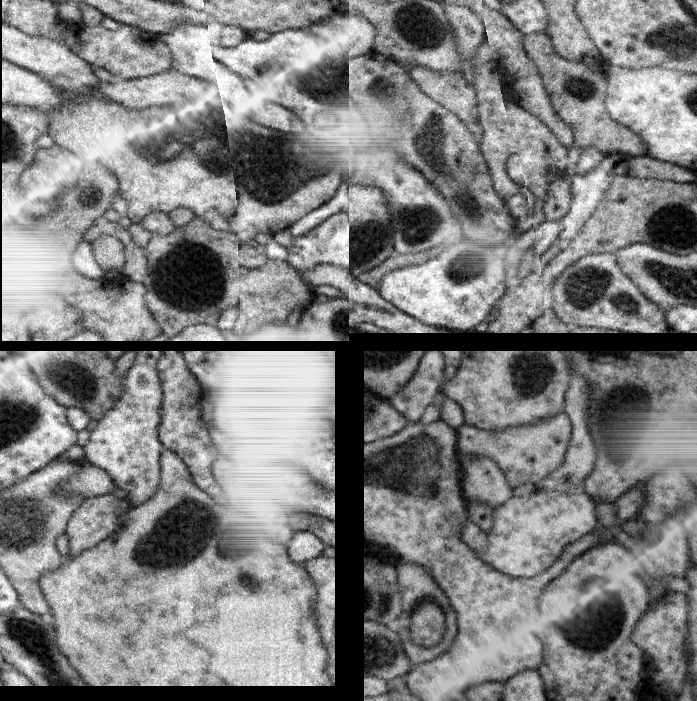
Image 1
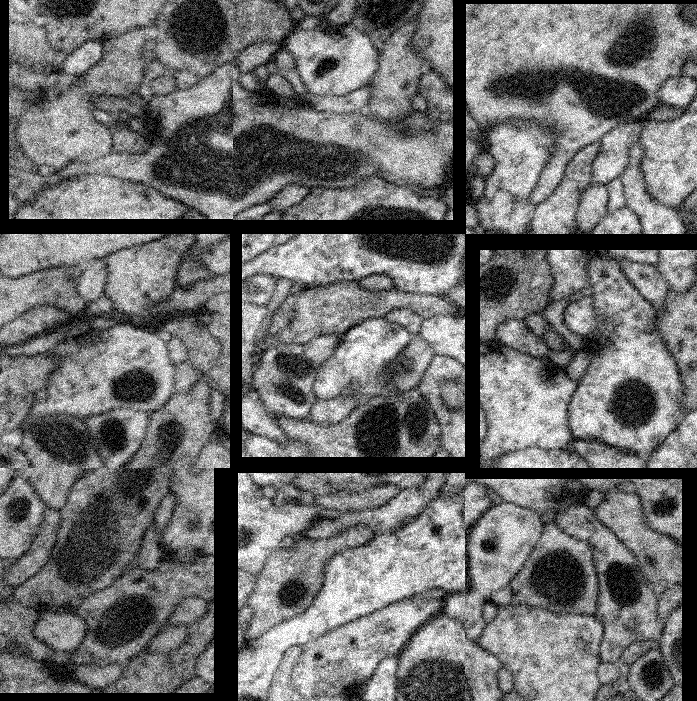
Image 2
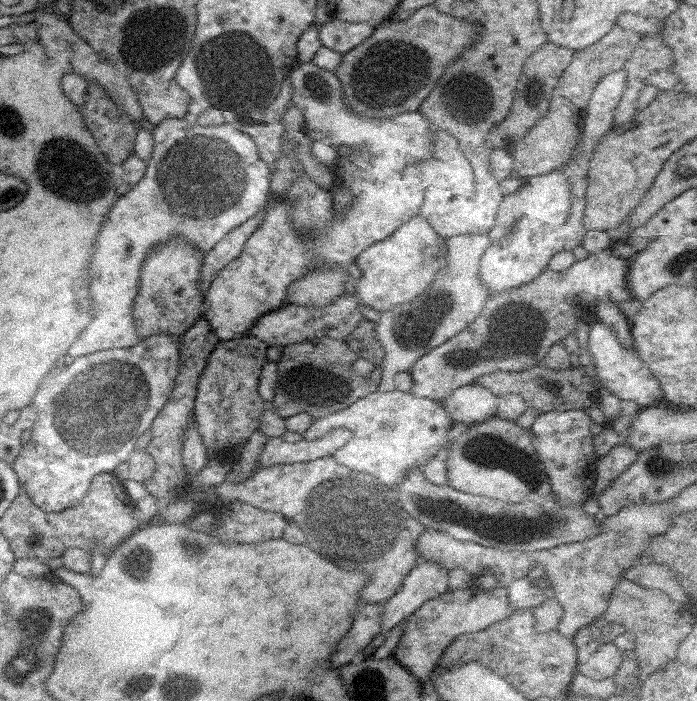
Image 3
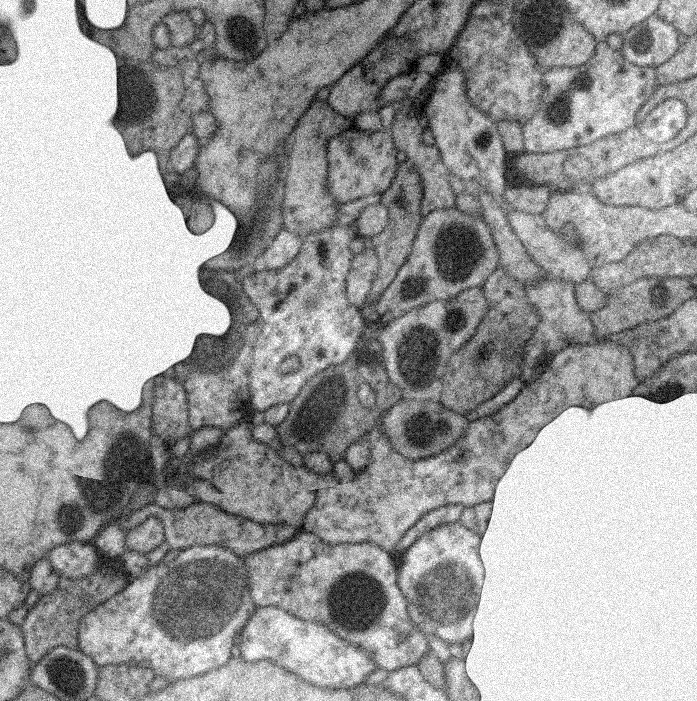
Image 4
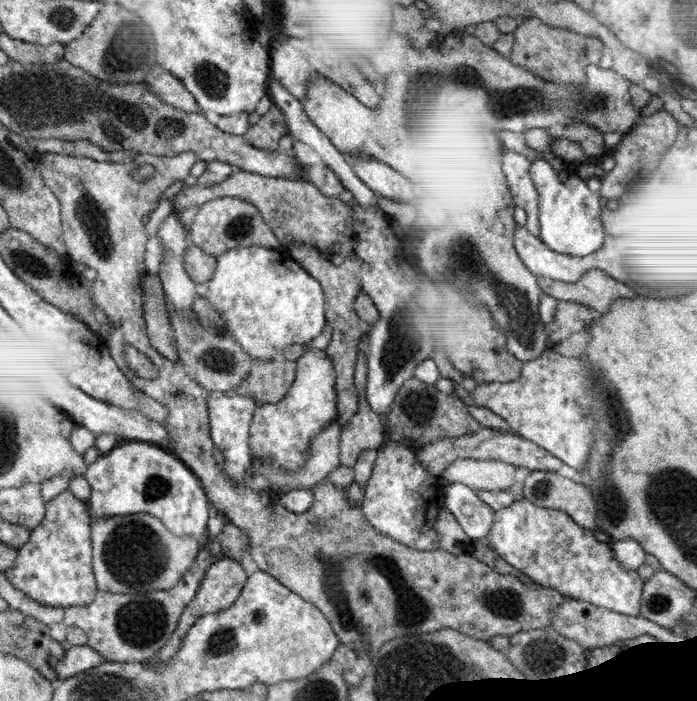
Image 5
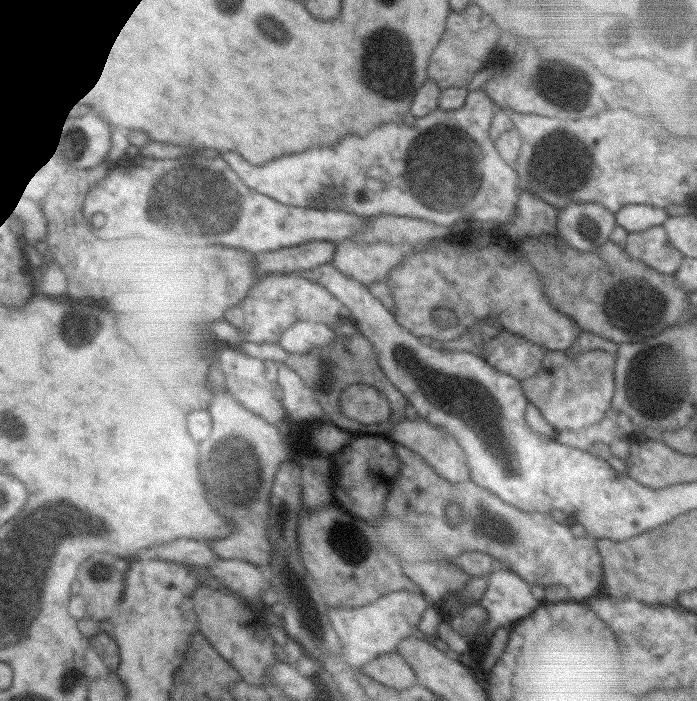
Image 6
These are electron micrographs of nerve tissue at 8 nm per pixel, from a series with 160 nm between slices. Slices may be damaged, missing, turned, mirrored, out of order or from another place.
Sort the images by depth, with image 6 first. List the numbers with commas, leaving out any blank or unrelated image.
6, 3, 4, 1, 2, 5

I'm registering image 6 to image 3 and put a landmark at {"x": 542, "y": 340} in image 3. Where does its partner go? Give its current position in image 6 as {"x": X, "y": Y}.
{"x": 479, "y": 542}

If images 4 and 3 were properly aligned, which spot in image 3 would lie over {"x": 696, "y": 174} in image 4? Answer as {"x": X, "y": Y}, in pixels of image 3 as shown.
{"x": 644, "y": 120}

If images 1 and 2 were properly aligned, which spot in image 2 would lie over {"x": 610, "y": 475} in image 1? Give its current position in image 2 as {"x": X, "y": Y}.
{"x": 625, "y": 530}

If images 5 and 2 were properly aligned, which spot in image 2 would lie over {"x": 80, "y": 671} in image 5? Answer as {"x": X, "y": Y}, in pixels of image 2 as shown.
{"x": 667, "y": 658}

